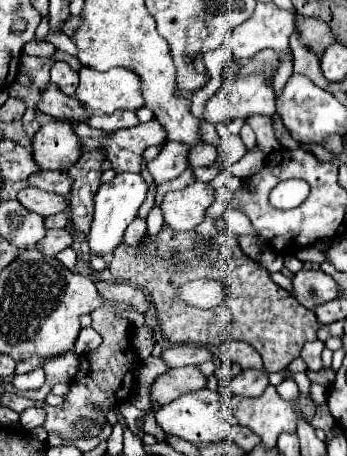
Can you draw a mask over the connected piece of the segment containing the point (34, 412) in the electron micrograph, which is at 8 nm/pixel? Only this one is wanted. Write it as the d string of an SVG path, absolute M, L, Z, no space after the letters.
M29 407L20 414L19 424L26 431L42 426L44 413L45 411L40 407Z

